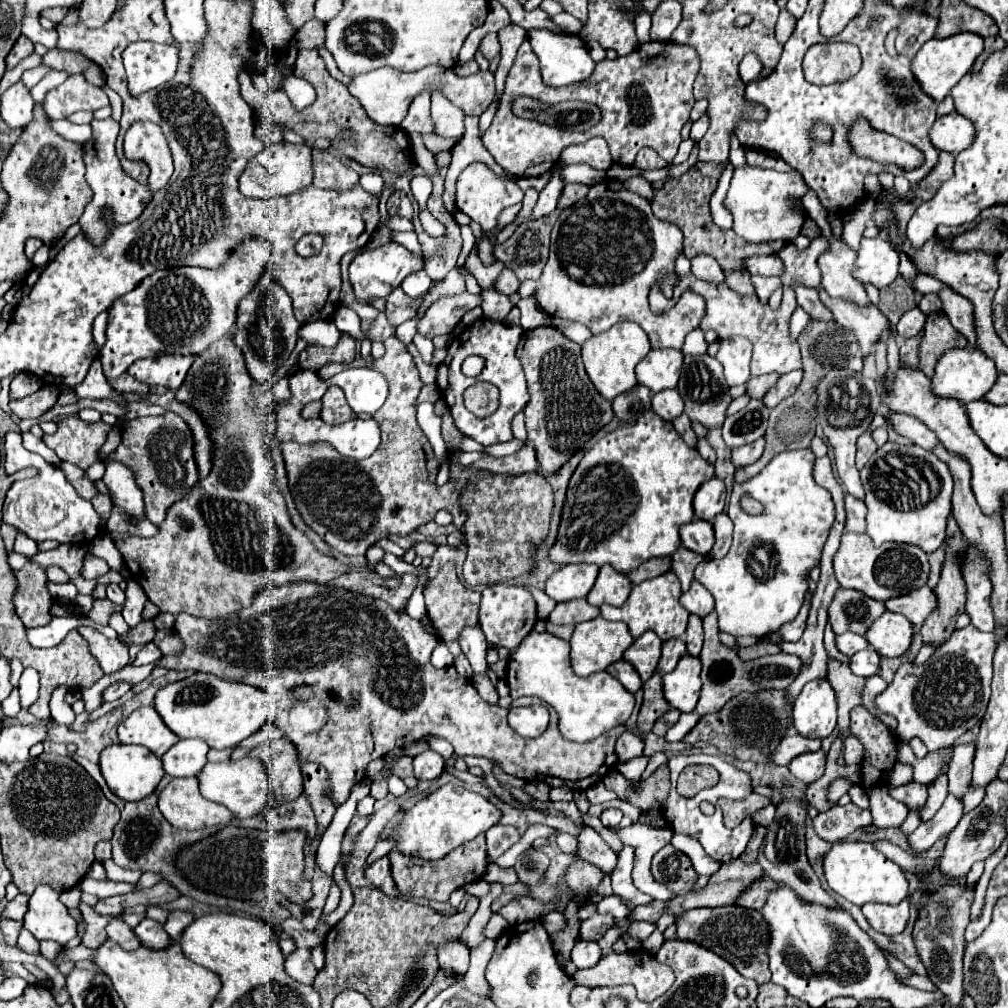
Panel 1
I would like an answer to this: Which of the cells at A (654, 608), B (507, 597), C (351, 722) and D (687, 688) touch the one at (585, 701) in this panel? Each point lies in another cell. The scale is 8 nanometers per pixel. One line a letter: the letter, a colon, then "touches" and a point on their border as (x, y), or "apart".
A: apart
B: touches (522, 639)
C: touches (557, 720)
D: apart

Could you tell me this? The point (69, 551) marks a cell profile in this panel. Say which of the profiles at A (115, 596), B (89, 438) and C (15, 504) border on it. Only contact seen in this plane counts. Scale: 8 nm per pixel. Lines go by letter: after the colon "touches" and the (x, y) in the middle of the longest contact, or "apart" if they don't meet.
A: apart
B: apart
C: touches (74, 544)

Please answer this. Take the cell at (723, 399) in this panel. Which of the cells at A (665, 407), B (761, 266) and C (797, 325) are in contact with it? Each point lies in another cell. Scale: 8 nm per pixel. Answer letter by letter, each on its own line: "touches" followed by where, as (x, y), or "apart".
A: touches (680, 398)
B: apart
C: apart

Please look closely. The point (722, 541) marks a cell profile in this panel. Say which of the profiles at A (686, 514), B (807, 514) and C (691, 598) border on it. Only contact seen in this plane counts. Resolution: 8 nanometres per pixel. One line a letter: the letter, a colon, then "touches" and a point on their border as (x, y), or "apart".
A: apart
B: touches (731, 540)
C: apart

